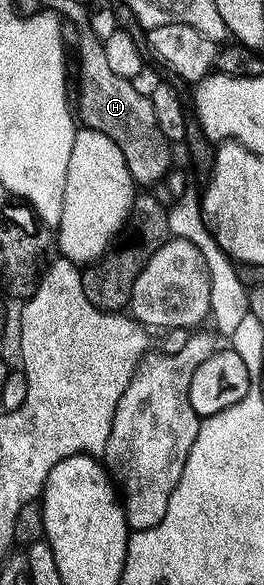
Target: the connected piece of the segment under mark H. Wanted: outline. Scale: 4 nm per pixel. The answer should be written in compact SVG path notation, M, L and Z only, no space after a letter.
M83 19L77 20L73 29L75 41L79 51L79 109L77 105L77 117L86 128L96 129L105 135L109 135L119 144L119 149L123 152L131 177L140 186L151 185L154 181L162 182L167 172L173 166L171 160L172 142L167 140L167 136L159 130L159 124L155 122L155 112L150 97L139 95L131 86L130 80L122 78L109 67L103 50L103 41L96 37L95 30Z

